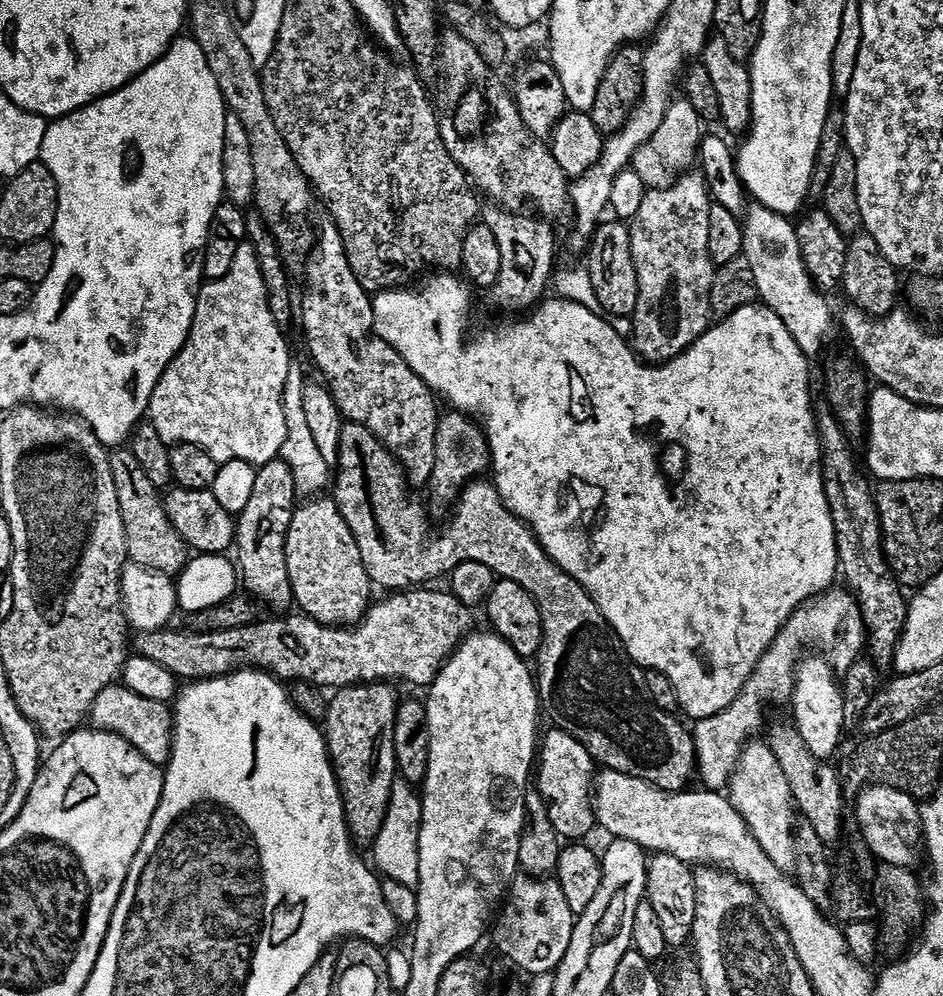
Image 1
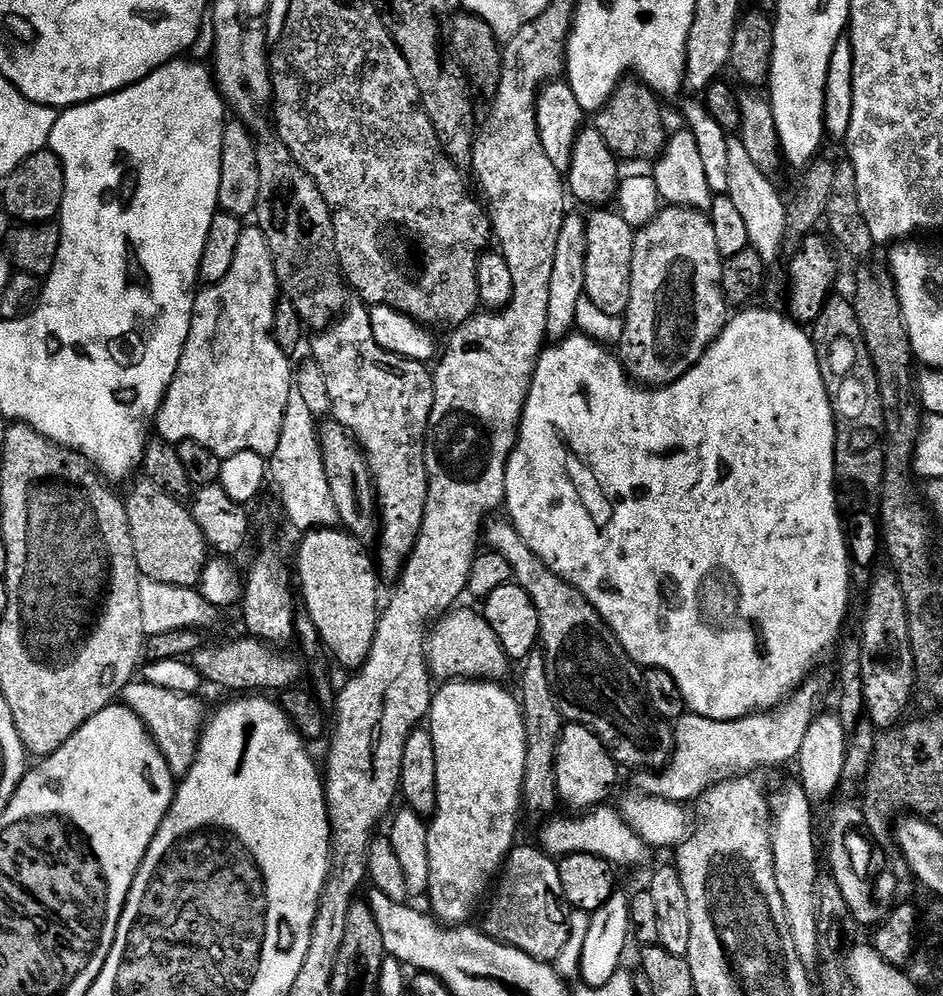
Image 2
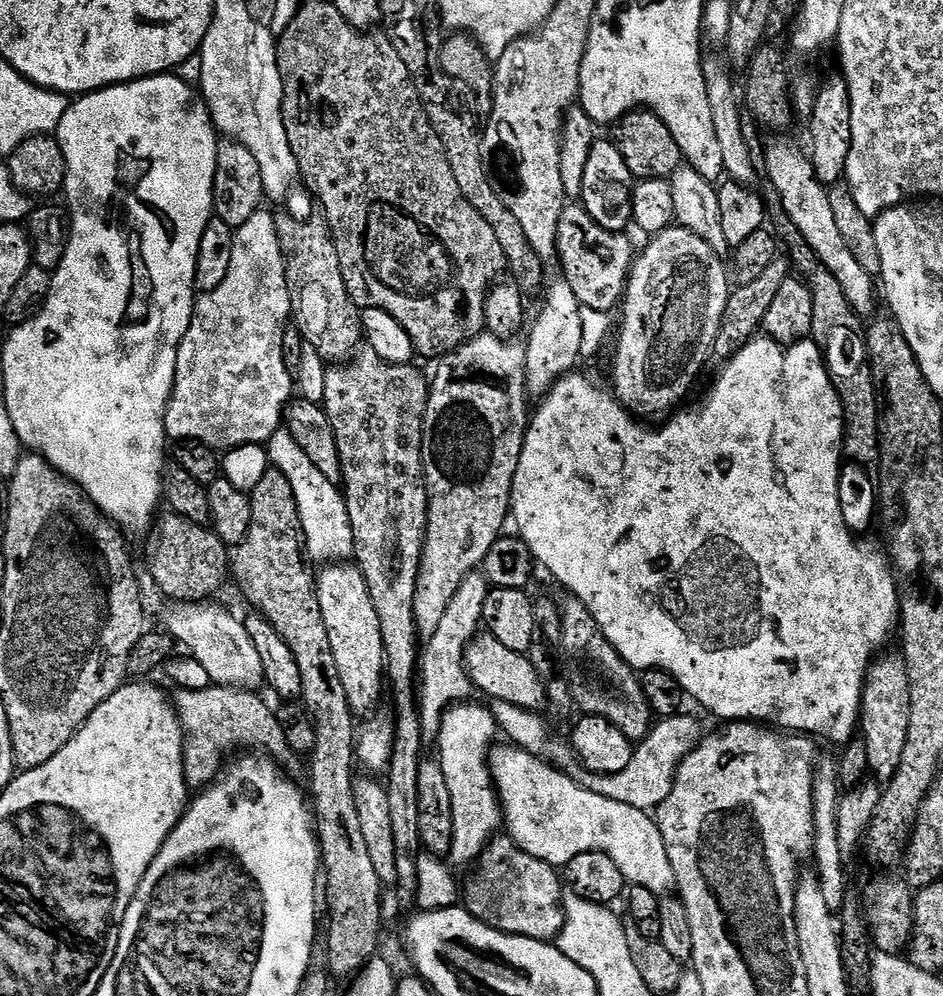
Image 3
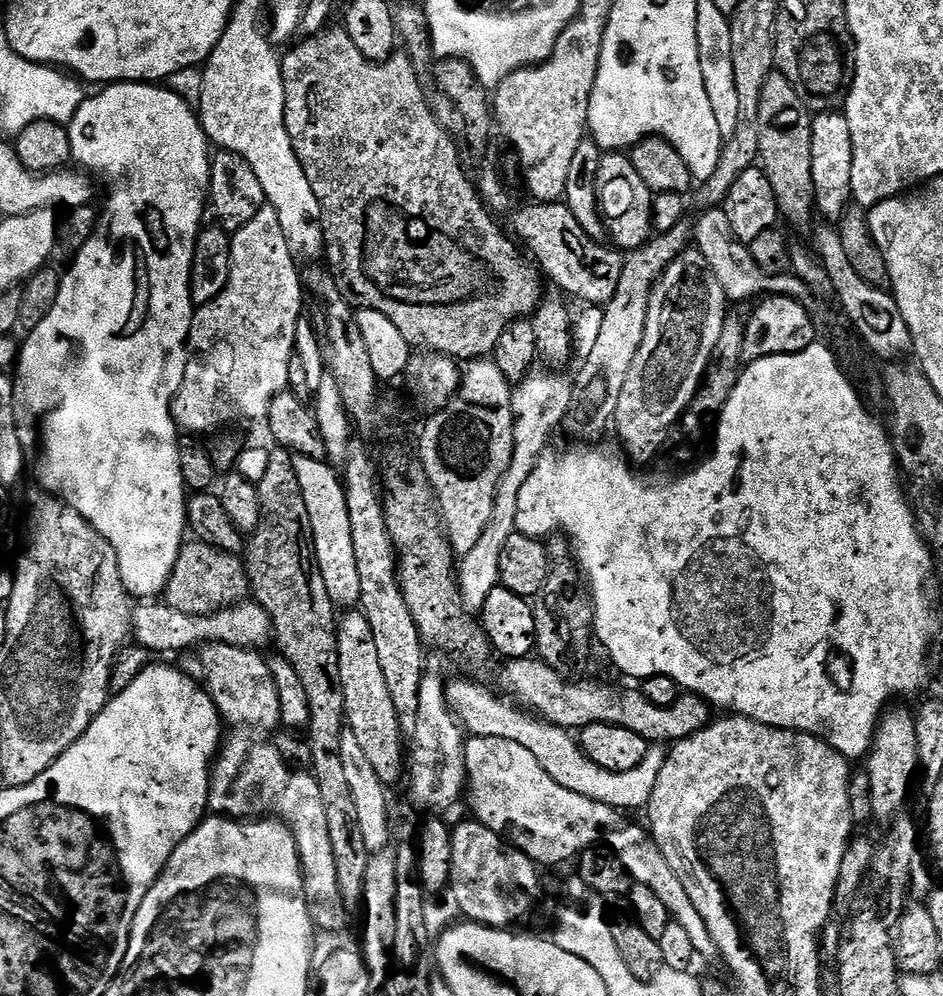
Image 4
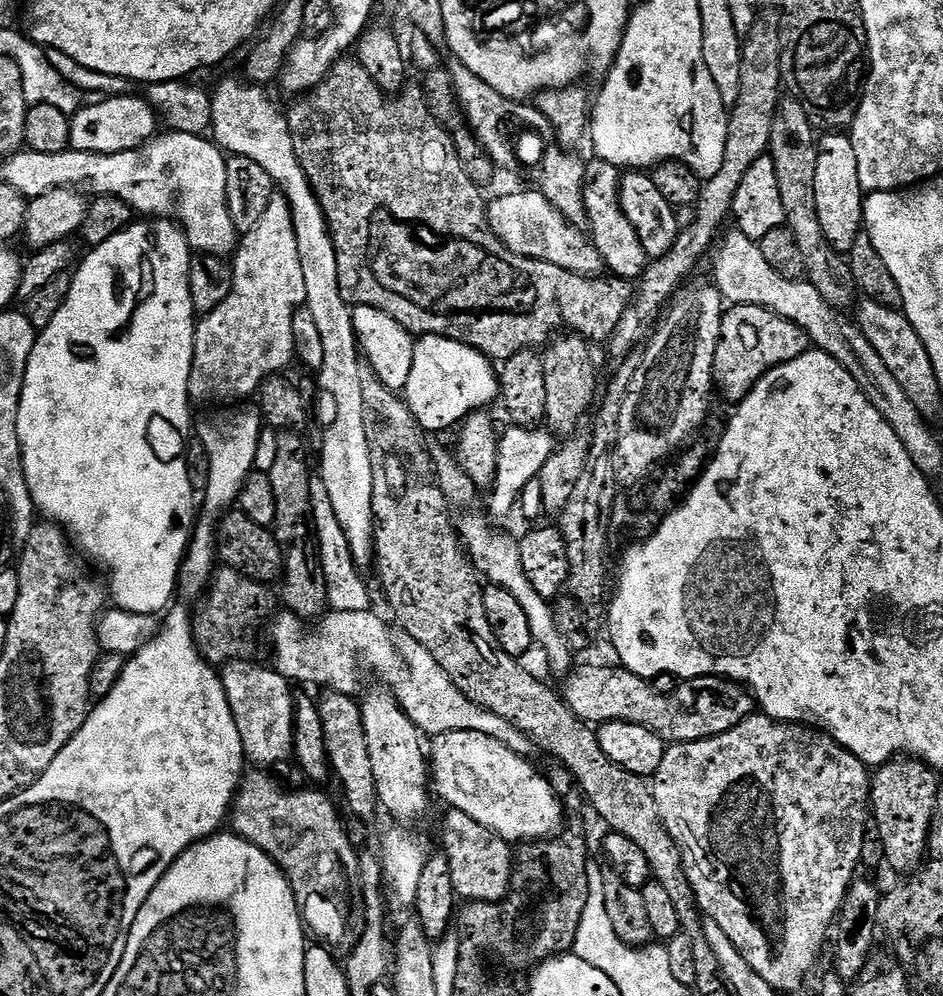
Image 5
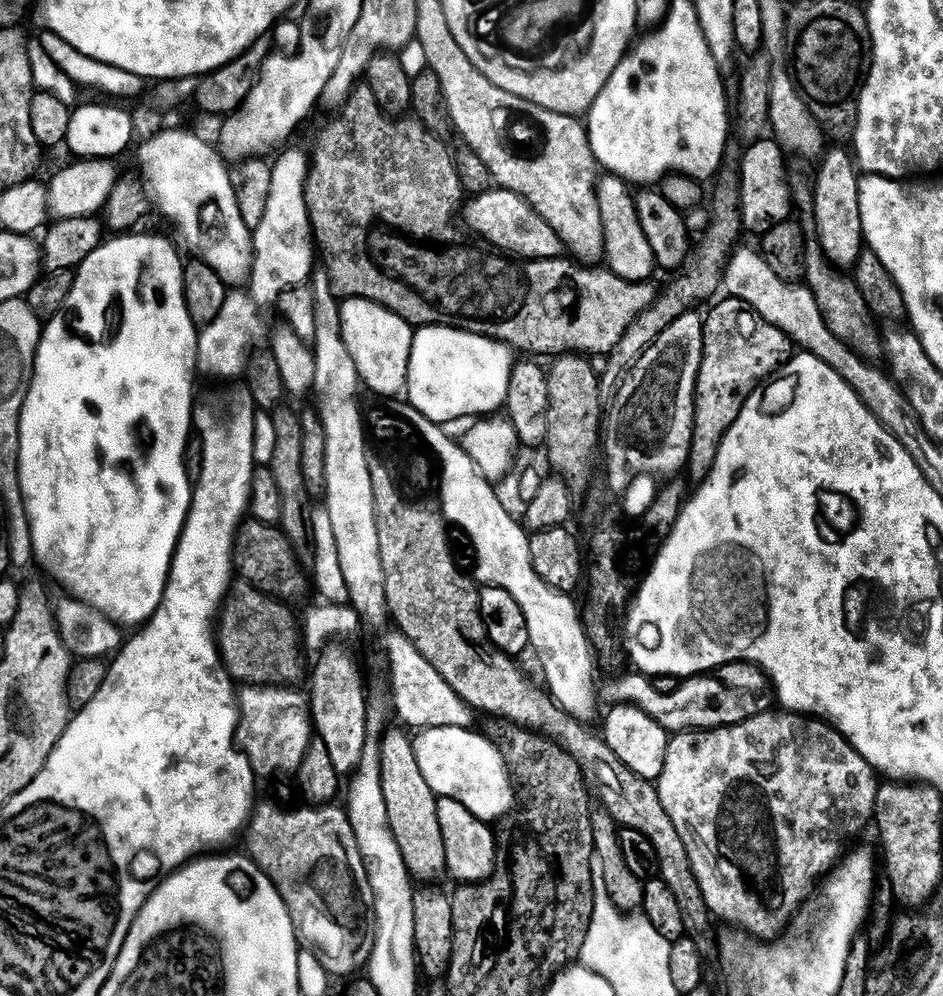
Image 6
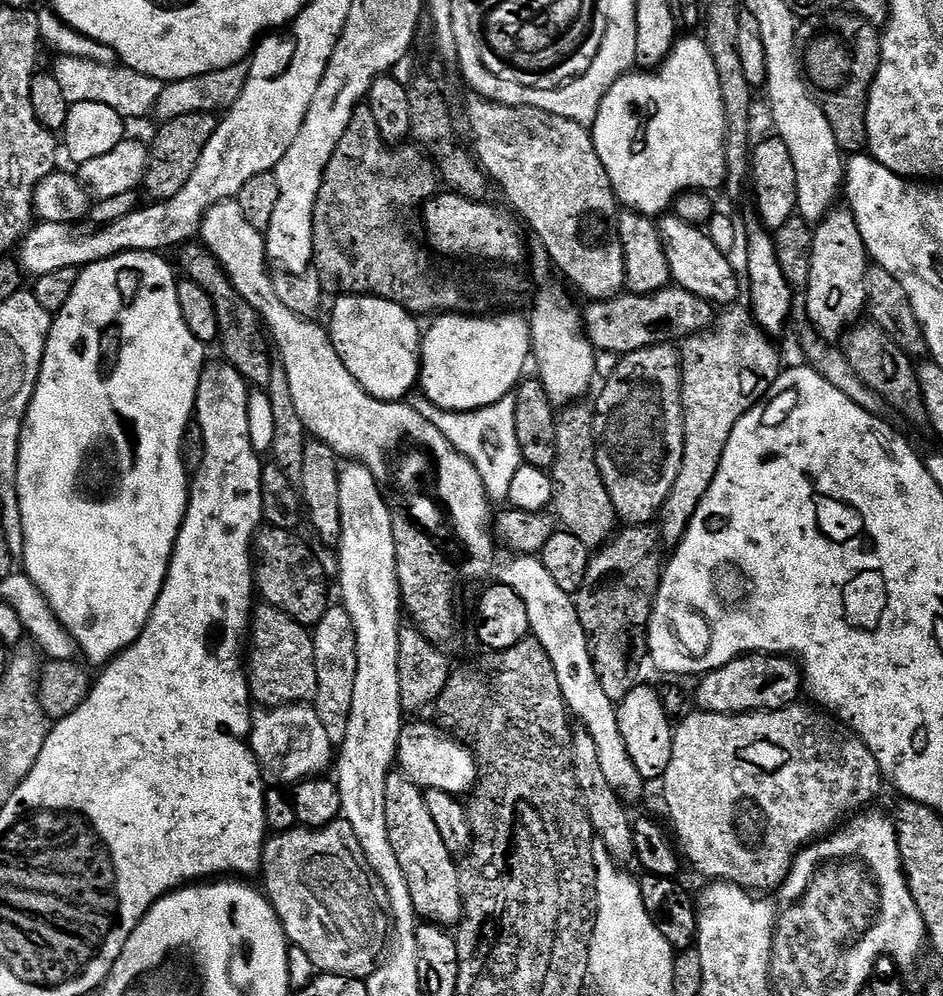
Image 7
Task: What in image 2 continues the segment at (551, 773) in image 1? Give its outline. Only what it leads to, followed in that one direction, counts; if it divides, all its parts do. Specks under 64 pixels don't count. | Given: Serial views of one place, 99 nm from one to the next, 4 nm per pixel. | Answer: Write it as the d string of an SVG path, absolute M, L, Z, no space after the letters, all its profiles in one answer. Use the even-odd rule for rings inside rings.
M567 723L562 730L555 758L555 774L559 801L574 809L585 812L601 805L608 790L615 784L619 767L608 748L591 729L574 723Z

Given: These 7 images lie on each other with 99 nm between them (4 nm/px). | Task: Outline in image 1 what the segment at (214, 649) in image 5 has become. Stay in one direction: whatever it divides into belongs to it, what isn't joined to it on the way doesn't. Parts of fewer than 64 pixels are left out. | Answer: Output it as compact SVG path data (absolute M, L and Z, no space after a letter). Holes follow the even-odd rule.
M131 450L113 451L111 457L114 490L118 490L118 506L122 510L122 522L128 535L129 561L150 571L161 572L162 575L178 577L189 562L190 549L178 530L174 530L164 509L161 493L150 482L150 478L146 478L142 462L134 458Z

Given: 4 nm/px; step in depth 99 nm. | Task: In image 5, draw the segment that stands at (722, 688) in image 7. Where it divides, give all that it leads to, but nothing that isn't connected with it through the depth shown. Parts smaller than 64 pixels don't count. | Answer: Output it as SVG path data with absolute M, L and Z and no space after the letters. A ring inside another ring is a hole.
M584 664L581 668L579 666L573 667L563 677L563 698L568 704L568 709L578 719L585 720L587 724L593 726L609 724L615 720L618 722L634 722L660 736L665 742L685 744L695 740L705 740L718 734L726 734L726 730L738 726L745 718L753 715L754 697L752 693L748 691L745 685L738 684L734 680L725 680L723 676L693 676L680 682L672 694L663 696L654 692L649 681L636 676L623 666L615 667L599 668L596 664Z

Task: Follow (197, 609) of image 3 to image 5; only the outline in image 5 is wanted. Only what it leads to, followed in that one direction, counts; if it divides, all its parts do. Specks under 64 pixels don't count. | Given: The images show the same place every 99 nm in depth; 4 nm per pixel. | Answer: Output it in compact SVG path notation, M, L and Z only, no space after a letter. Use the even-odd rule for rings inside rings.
M239 659L229 661L220 673L238 734L242 738L245 757L251 763L253 760L256 766L280 764L292 756L294 696L290 692L291 683L271 667L262 668Z

